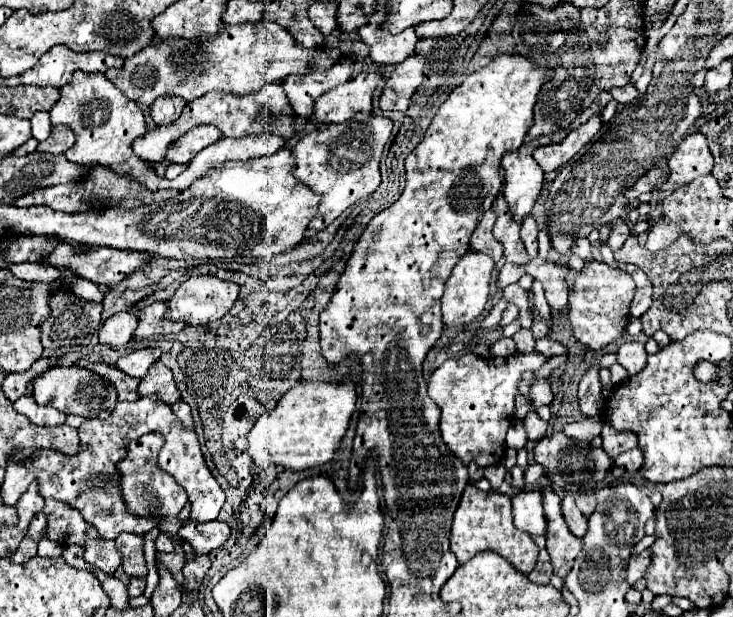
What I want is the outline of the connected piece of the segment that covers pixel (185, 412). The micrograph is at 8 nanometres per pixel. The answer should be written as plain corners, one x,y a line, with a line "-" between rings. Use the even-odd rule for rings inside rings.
176,402
176,404
172,404
172,410
174,410
174,414
184,422
184,426
194,426
194,422
192,422
192,414
190,414
190,406
186,404
186,402

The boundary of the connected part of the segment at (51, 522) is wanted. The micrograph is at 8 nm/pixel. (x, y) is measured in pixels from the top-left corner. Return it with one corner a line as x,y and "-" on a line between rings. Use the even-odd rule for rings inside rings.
46,500
44,514
48,516
48,532
46,536
58,544
80,544
88,538
100,538
94,526
88,526
84,518
80,518
78,510
56,500

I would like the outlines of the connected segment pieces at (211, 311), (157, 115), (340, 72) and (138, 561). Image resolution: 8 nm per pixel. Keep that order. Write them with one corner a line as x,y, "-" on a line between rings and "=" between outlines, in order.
192,276
168,300
168,318
172,322
186,322
190,326
202,326
208,322
216,322
230,312
230,308
238,300
238,294
240,294
240,288
234,282
218,280
214,276
=
164,96
164,98
158,98
150,110
152,110
152,120
158,124
158,126
168,126
172,122
176,122
176,118
180,118
182,110
184,110
186,102
180,98
180,96
=
336,62
336,66
322,70
322,72
310,72
310,74
292,74
284,82
284,90
288,94
290,106
294,112
302,118
312,116
314,102
320,94
328,92
330,88
344,84
352,78
352,66
344,62
=
120,534
116,546
122,554
122,568
128,576
144,578
148,574
144,560
144,540
138,534

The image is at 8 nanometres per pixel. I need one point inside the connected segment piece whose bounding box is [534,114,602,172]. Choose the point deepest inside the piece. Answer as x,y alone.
551,157

